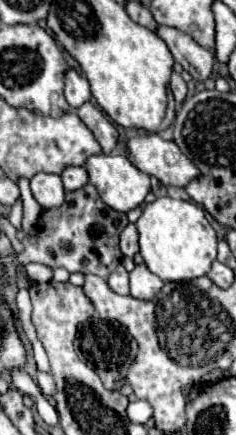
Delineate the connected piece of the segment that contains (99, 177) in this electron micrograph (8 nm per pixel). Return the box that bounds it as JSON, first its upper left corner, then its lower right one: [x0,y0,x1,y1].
[85,154,151,212]

